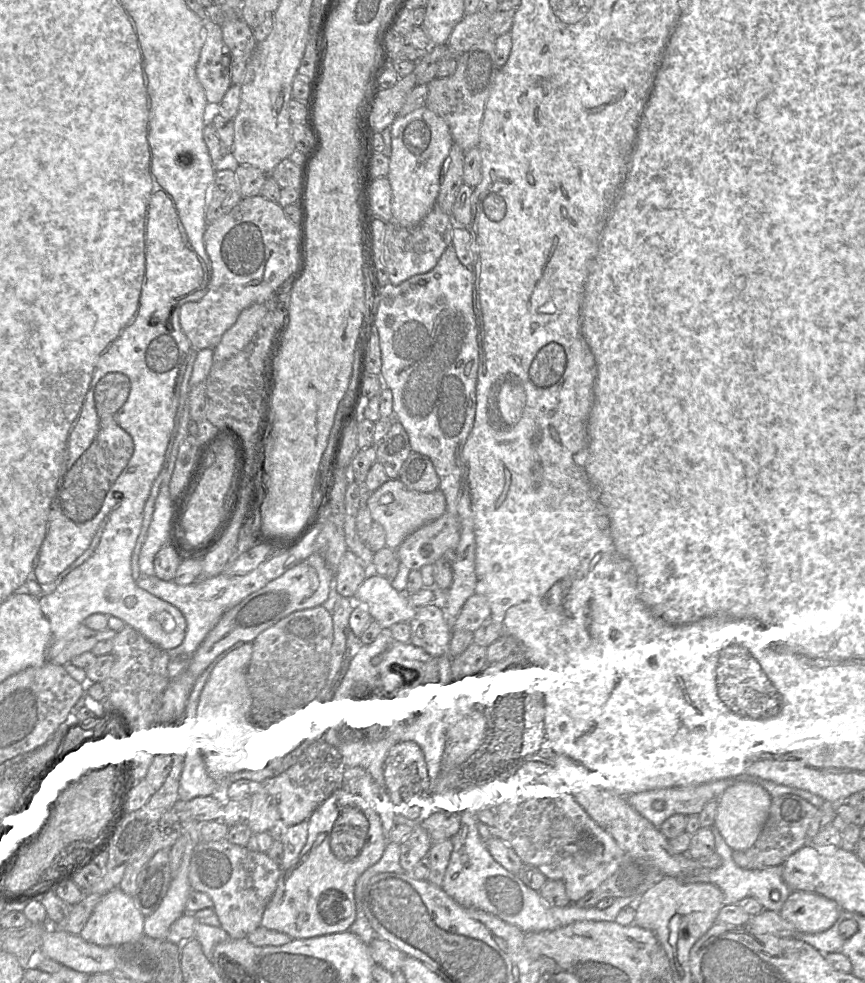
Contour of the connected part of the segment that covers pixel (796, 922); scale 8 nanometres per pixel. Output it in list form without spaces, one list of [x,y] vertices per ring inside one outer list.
[[[793,891],[785,901],[780,916],[802,933],[814,934],[835,924],[843,909],[834,900],[817,893]]]

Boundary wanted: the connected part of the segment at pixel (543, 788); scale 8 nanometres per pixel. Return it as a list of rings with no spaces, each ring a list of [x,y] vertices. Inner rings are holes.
[[[524,761],[504,782],[504,789],[495,798],[497,812],[491,828],[494,836],[507,843],[525,864],[538,868],[547,879],[560,880],[571,903],[596,889],[618,868],[624,851],[611,835],[604,831],[578,804],[553,768]]]

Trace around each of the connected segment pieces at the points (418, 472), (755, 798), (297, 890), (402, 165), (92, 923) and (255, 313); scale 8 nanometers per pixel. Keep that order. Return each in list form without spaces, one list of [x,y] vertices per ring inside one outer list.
[[[413,451],[403,463],[398,479],[409,490],[423,493],[438,490],[440,484],[431,460],[425,455]]]
[[[742,777],[737,782],[735,782],[733,785],[726,788],[717,800],[717,809],[716,809],[716,815],[715,815],[715,821],[714,821],[714,825],[718,828],[720,834],[722,835],[727,845],[730,846],[733,850],[739,850],[739,851],[744,851],[750,848],[755,843],[757,838],[759,837],[761,830],[768,818],[770,805],[771,805],[771,799],[772,799],[767,790],[765,790],[762,786],[760,786],[756,782],[750,779],[747,779],[747,778],[759,778],[759,777]]]
[[[339,786],[328,794],[309,817],[304,847],[290,867],[282,869],[276,890],[262,915],[260,926],[283,932],[293,939],[306,939],[349,931],[356,918],[355,885],[360,875],[382,857],[388,839],[377,812],[358,794]]]
[[[426,106],[415,109],[405,116],[398,115],[390,126],[390,133],[392,142],[387,179],[392,190],[392,219],[394,223],[401,227],[415,227],[436,203],[442,175],[453,144],[452,135],[447,123]]]
[[[117,887],[101,897],[79,935],[99,946],[128,943],[144,935],[144,919],[134,897]]]
[[[256,303],[244,309],[213,348],[213,363],[225,361],[242,351],[252,340],[267,312],[268,308],[264,303]]]

